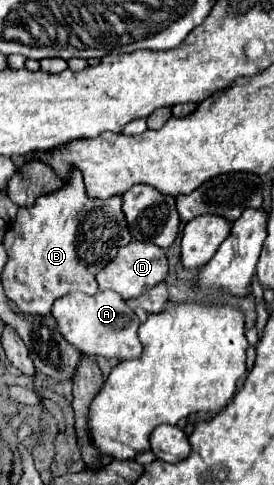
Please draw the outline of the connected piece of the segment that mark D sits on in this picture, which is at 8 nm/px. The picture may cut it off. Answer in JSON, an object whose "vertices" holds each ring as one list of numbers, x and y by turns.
{"vertices":[[130,242,122,246,116,254,116,258,98,272,96,280,100,284,100,290,114,290,118,292,124,300,138,298,156,284,160,284,168,274,168,260,164,256,164,250,154,246,152,242]]}

